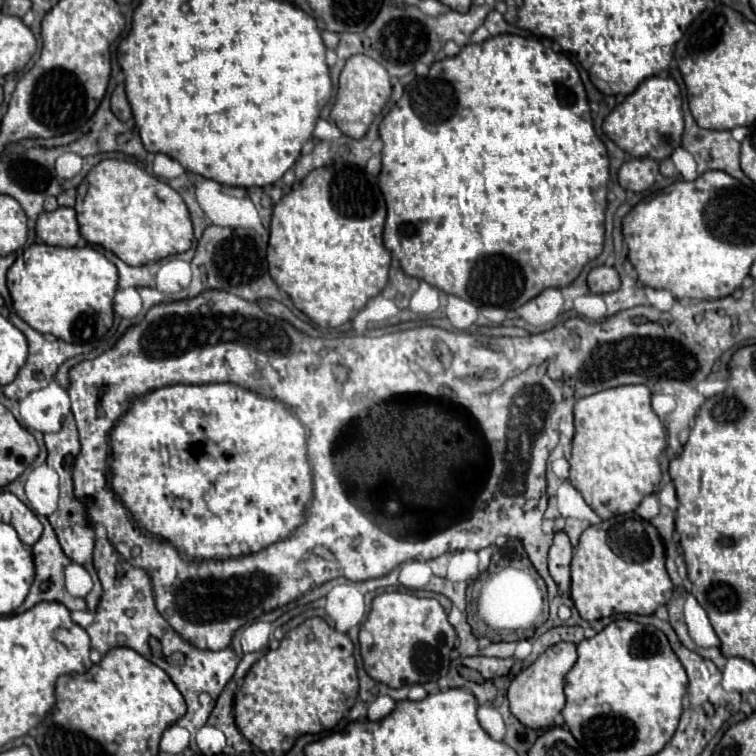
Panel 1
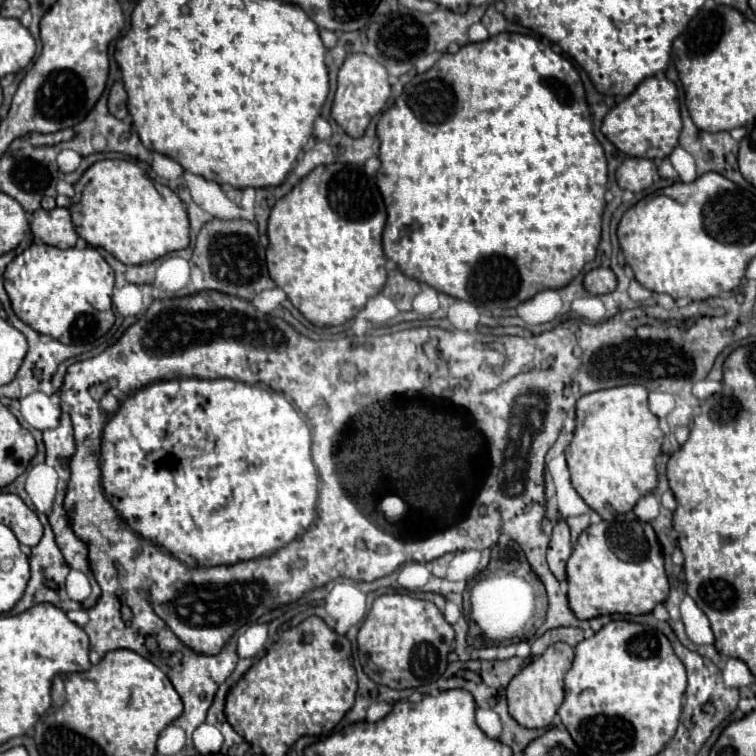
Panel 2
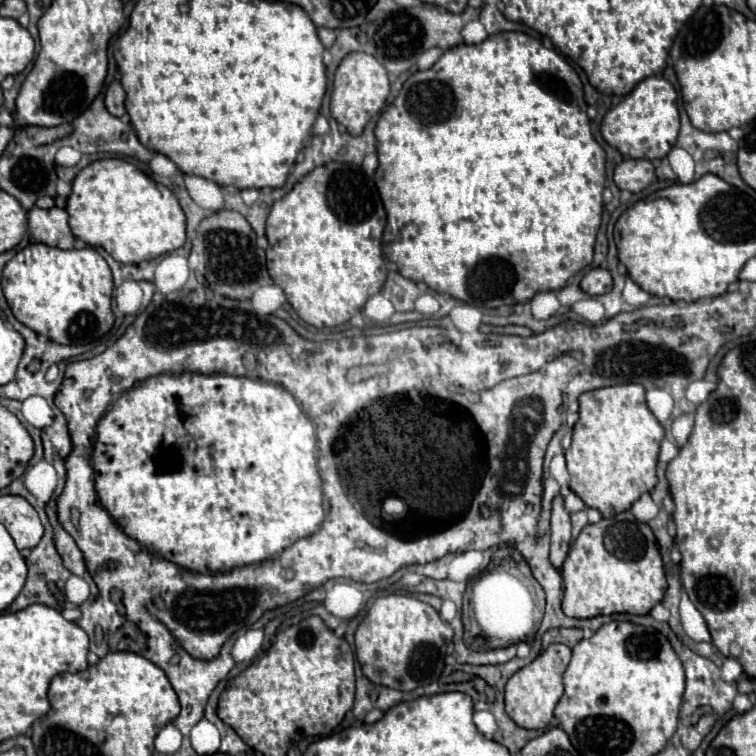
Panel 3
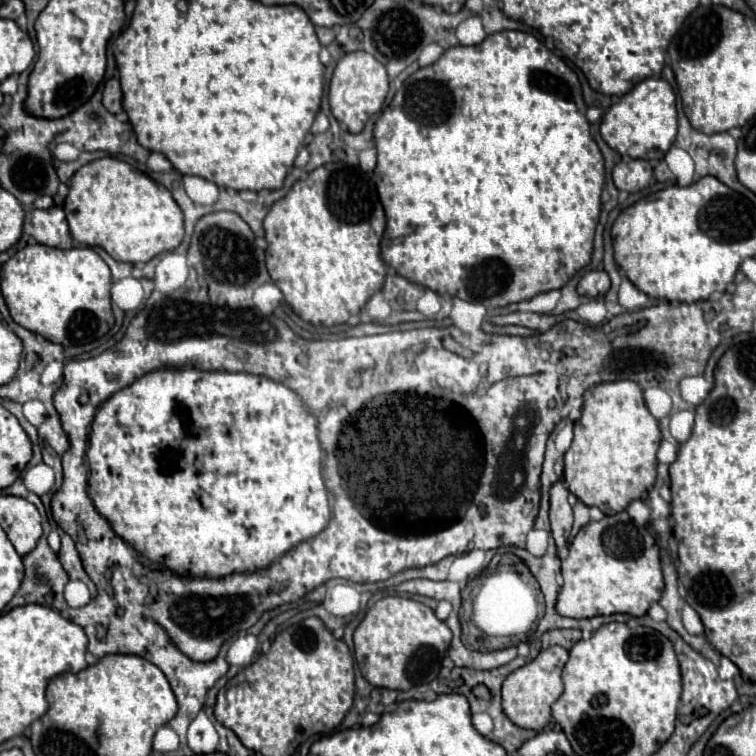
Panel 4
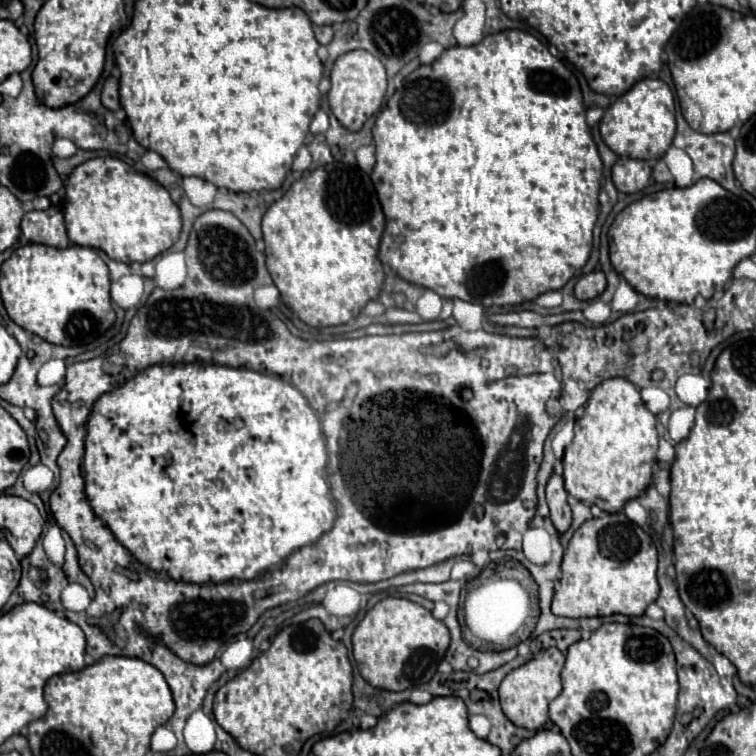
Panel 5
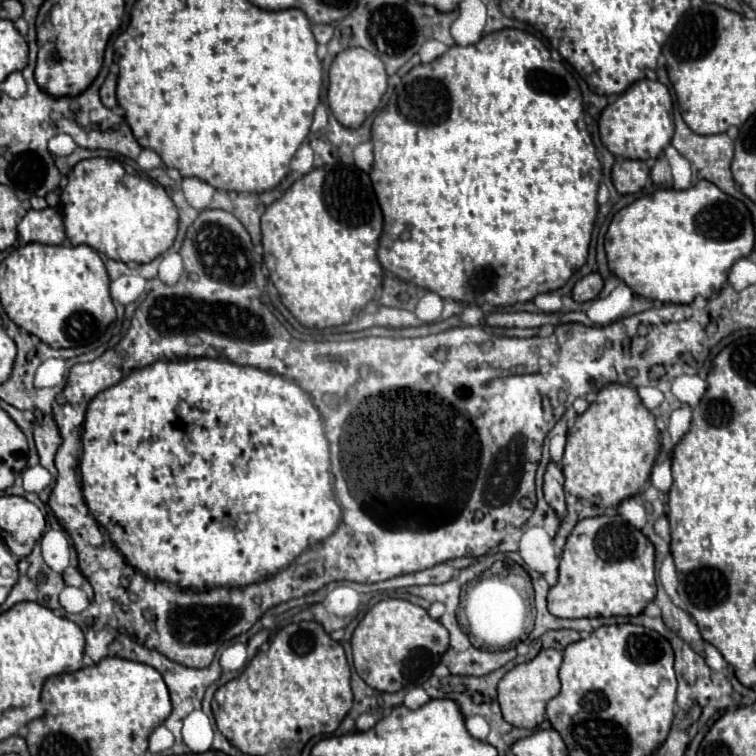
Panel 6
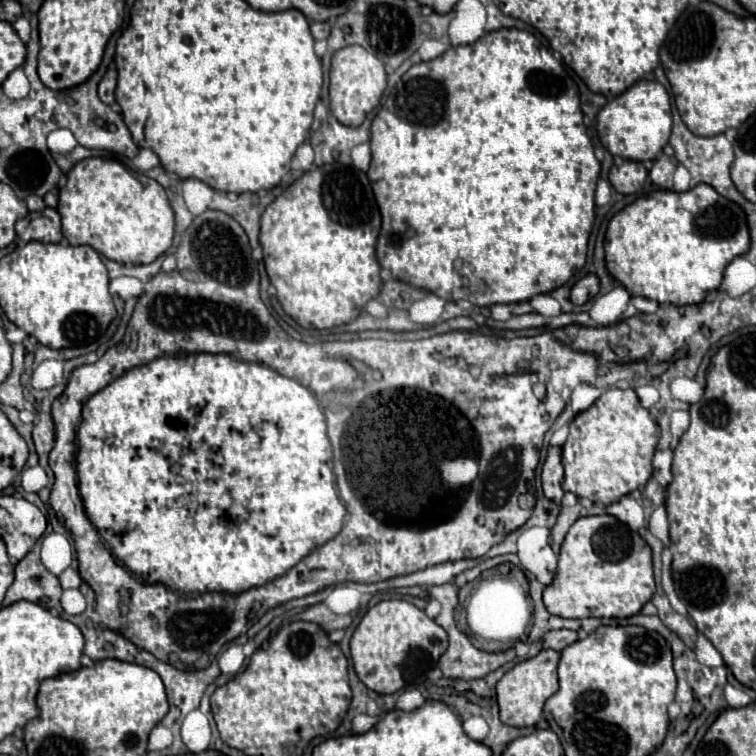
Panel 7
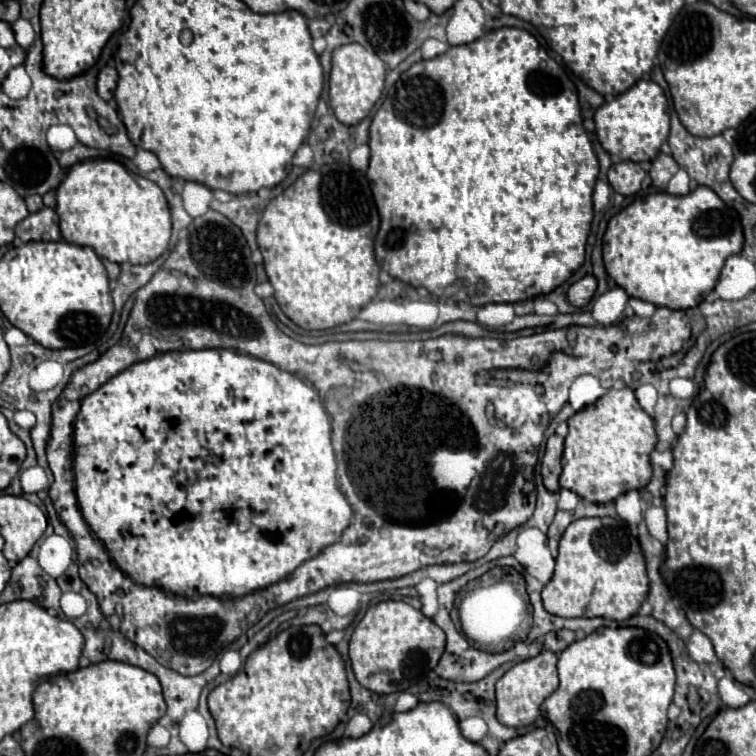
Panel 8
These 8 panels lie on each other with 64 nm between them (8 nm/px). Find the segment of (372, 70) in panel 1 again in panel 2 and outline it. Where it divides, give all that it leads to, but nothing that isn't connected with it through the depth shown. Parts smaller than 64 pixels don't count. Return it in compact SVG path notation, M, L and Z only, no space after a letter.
M350 54L342 68L338 70L338 88L334 94L334 104L332 104L332 118L336 124L344 128L344 132L352 138L360 138L370 124L370 120L386 106L386 100L390 96L390 82L388 82L388 72L386 68L372 60L368 54Z

